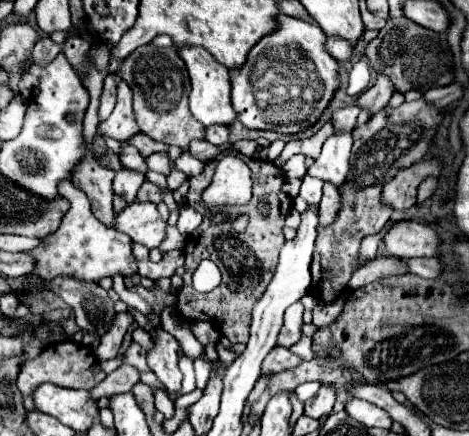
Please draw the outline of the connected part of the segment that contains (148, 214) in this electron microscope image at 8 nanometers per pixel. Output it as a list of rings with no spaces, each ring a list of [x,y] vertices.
[[[133,202],[121,214],[115,214],[115,230],[125,232],[133,242],[157,248],[167,236],[167,222],[151,202]]]

